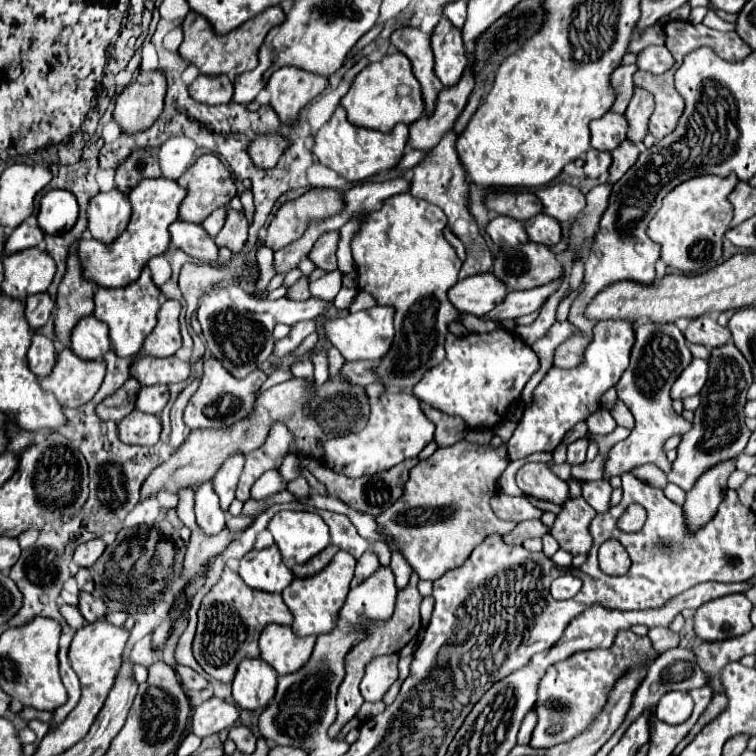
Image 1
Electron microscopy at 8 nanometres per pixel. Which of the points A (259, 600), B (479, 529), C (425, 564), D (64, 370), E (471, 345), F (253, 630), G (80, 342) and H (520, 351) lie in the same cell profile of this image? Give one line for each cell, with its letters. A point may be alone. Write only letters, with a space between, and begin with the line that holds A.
A F
B C
D
E H
G

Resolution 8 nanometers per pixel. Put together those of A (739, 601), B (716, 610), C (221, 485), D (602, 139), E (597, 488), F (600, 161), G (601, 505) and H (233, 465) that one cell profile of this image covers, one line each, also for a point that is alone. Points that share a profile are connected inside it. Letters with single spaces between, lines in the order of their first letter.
A B
C H
D
E G
F

